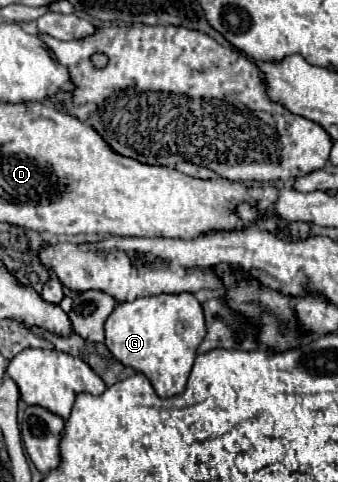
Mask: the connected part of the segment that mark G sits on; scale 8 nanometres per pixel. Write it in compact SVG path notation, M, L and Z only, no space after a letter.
M189 292L135 298L133 302L117 304L105 322L107 350L123 366L145 374L161 398L171 398L185 392L185 384L197 356L197 346L203 338L203 310L197 298Z

